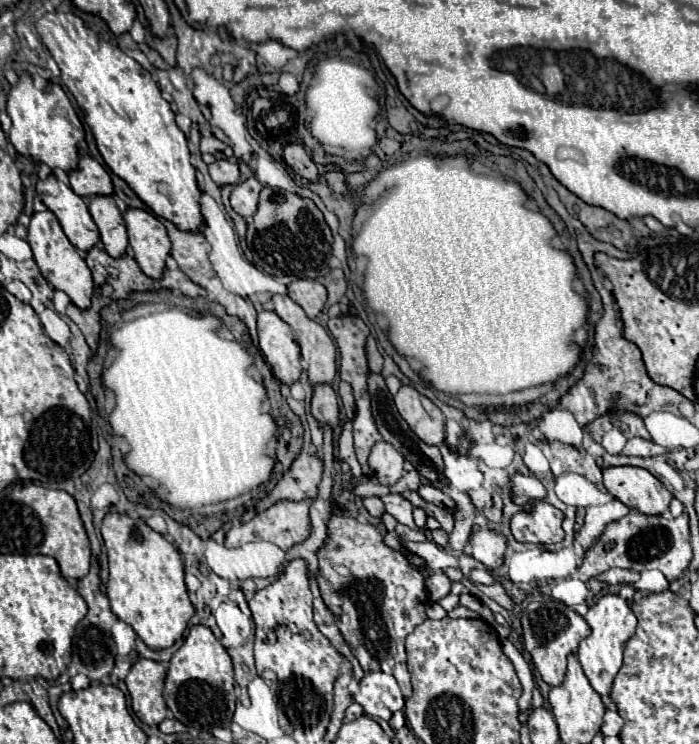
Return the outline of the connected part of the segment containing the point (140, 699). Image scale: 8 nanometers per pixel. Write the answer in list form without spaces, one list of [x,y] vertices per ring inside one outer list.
[[[139,658],[125,678],[135,716],[151,728],[157,728],[167,714],[167,706],[163,700],[165,674],[167,668],[163,664]]]

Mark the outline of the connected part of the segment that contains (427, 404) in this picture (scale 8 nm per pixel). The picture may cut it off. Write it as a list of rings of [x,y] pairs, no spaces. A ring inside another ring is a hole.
[[[401,386],[395,394],[395,406],[417,438],[429,446],[439,446],[445,438],[441,410],[413,386]]]

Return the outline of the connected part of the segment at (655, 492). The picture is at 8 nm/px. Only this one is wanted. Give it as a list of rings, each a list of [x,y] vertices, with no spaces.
[[[613,466],[603,470],[605,488],[625,506],[641,514],[661,516],[669,510],[673,494],[647,470],[633,466]]]

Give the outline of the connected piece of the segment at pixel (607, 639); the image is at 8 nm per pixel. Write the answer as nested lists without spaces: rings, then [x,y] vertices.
[[[605,594],[603,598],[599,598],[599,602],[595,606],[589,608],[589,612],[585,614],[587,624],[591,626],[591,636],[585,638],[577,650],[577,658],[583,666],[583,672],[587,676],[587,680],[591,682],[591,686],[595,688],[595,692],[601,696],[603,704],[609,710],[615,710],[615,702],[611,698],[611,688],[613,688],[613,678],[621,668],[621,660],[623,660],[623,644],[633,636],[633,630],[637,626],[637,618],[631,612],[629,604],[617,596],[617,594]]]

